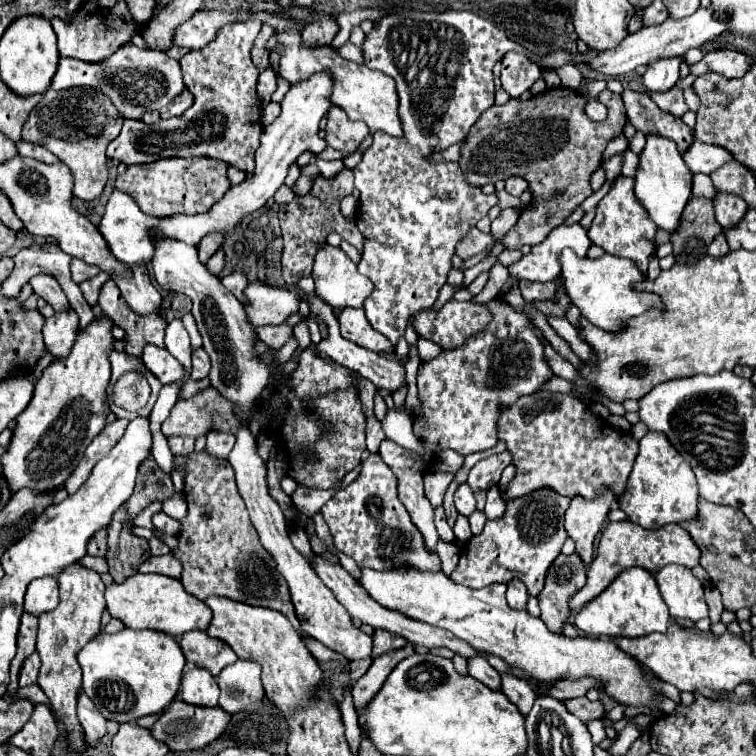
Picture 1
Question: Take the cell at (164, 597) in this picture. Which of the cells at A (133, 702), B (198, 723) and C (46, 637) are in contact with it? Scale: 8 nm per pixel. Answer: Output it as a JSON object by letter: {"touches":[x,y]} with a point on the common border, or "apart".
{"A":{"touches":[151,629]},"B":"apart","C":{"touches":[105,597]}}

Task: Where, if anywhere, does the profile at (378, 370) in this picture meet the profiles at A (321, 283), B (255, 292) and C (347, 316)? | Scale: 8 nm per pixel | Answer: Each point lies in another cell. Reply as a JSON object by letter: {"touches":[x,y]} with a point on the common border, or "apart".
{"A":{"touches":[320,297]},"B":{"touches":[299,291]},"C":{"touches":[352,340]}}

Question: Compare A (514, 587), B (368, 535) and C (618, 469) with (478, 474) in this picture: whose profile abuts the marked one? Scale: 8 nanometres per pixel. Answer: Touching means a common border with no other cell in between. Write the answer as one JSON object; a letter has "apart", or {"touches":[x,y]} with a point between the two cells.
{"A":"apart","B":"apart","C":{"touches":[510,453]}}

